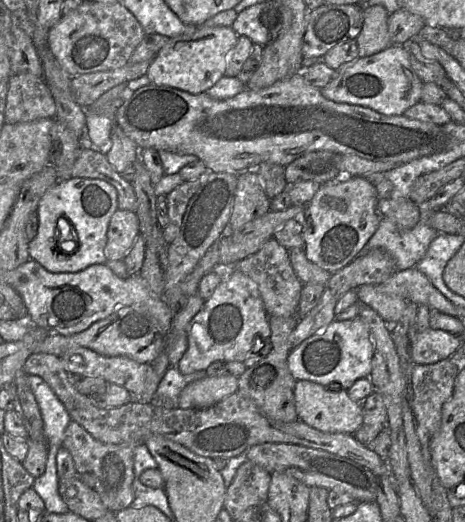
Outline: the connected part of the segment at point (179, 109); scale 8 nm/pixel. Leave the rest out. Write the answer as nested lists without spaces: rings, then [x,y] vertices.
[[[303,71],[262,89],[245,88],[225,100],[211,98],[206,92],[191,94],[165,85],[149,84],[135,91],[117,109],[115,123],[139,149],[154,148],[179,154],[192,154],[204,162],[208,171],[239,174],[254,170],[264,162],[283,167],[298,157],[313,151],[330,151],[340,155],[355,155],[371,161],[397,166],[424,156],[444,151],[449,138],[442,126],[407,118],[386,116],[367,107],[336,103],[326,99],[321,90],[310,85]]]

